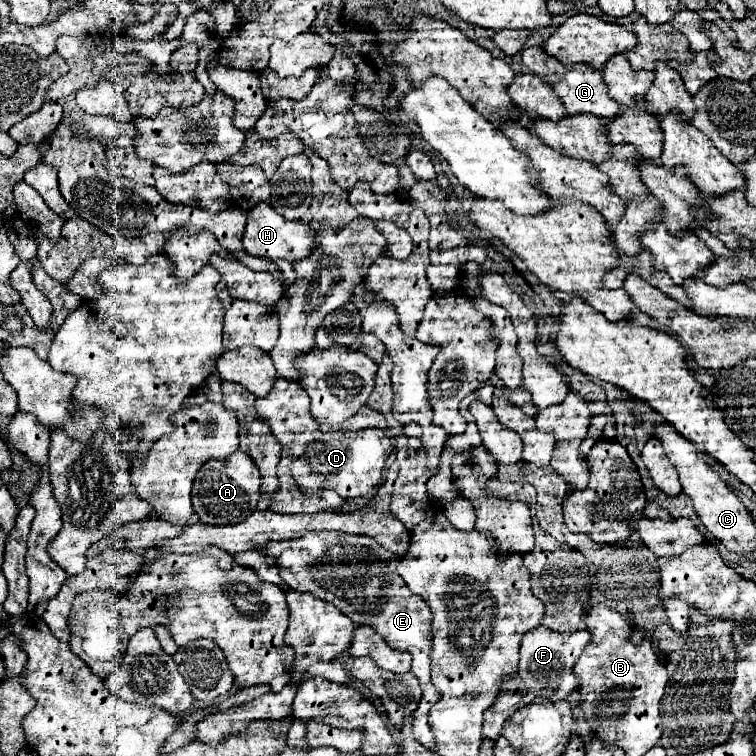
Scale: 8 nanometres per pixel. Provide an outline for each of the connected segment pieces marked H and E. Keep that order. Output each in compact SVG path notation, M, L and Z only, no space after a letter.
M258 204L252 210L248 210L248 224L242 236L242 246L250 256L260 256L260 258L286 258L290 262L296 262L300 258L308 258L312 252L314 244L314 234L308 228L306 222L290 222L276 214L274 208L268 204Z
M310 532L300 540L266 544L262 546L262 552L272 552L272 556L276 556L280 576L290 590L310 592L316 598L334 604L354 624L366 624L380 632L388 646L412 654L411 671L418 676L420 688L424 692L414 712L414 738L430 752L434 752L436 738L428 726L428 710L440 700L440 692L436 692L430 682L432 614L428 604L420 596L414 596L398 576L398 560L382 562L374 552L366 550L366 536L352 536L344 532Z

